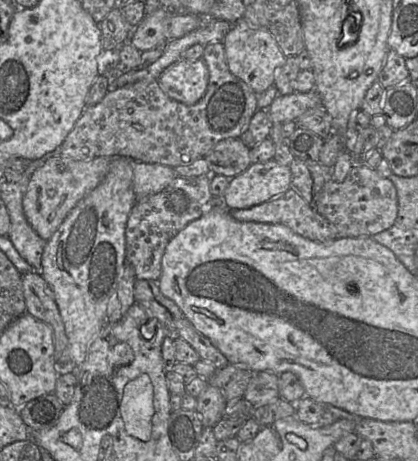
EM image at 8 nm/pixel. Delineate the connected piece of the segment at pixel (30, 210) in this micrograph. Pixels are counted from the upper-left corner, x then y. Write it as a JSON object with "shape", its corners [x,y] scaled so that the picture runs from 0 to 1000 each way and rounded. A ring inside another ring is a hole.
{"shape":[[[127,341],[79,375],[55,427],[55,458],[74,492],[100,518],[115,523],[182,443],[242,397],[268,345],[230,341],[172,349]]]}

